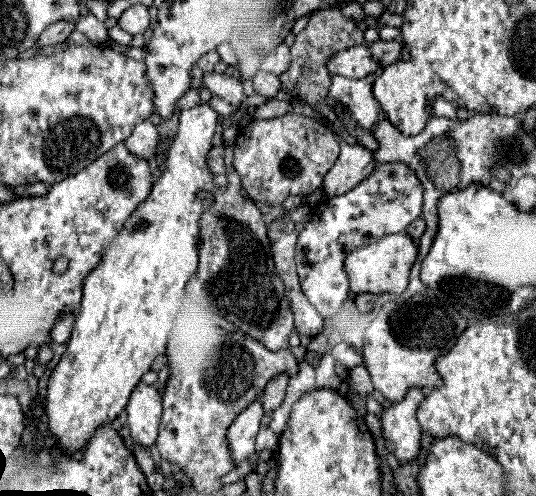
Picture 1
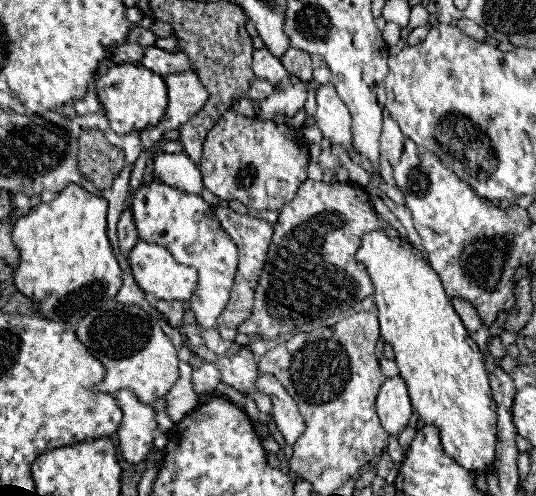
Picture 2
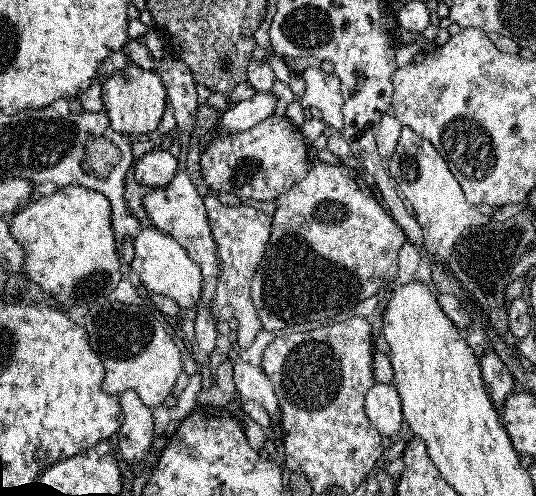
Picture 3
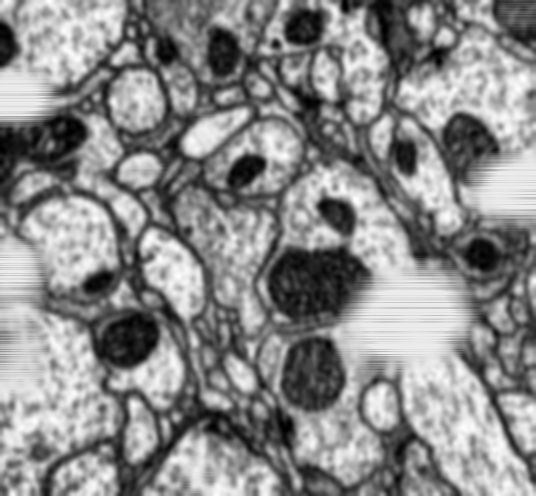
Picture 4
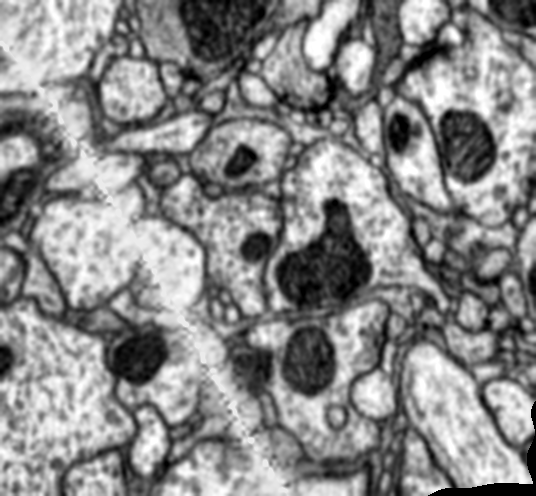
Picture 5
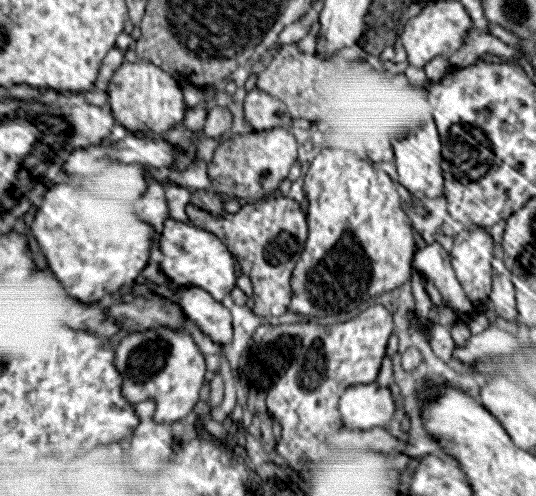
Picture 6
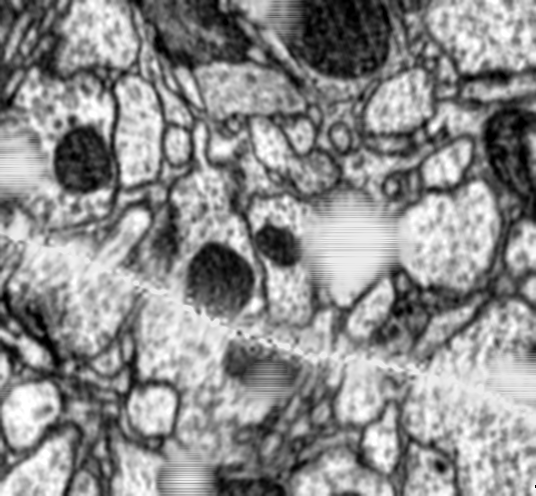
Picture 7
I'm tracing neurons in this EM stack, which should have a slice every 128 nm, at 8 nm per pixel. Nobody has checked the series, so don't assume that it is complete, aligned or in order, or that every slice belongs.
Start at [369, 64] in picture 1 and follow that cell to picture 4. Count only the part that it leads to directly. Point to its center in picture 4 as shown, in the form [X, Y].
[129, 54]

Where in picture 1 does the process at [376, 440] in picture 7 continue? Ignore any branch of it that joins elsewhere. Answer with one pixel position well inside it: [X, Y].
[401, 432]

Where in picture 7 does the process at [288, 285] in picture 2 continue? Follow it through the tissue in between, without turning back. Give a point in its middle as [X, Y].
[214, 258]

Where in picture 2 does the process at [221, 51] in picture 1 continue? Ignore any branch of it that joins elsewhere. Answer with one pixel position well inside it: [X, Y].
[298, 63]

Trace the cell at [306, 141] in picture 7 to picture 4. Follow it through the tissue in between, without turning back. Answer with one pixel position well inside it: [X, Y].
[257, 87]

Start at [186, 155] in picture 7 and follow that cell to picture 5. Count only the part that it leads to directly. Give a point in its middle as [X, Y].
[370, 121]

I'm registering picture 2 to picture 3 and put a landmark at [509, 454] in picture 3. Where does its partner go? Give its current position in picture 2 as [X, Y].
[515, 445]

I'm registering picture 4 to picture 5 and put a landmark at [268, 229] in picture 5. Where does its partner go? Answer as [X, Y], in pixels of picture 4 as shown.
[274, 237]

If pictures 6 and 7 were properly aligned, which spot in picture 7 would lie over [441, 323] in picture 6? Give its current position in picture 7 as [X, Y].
[70, 317]

